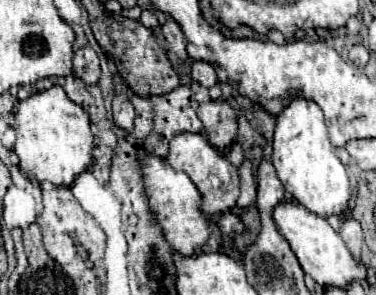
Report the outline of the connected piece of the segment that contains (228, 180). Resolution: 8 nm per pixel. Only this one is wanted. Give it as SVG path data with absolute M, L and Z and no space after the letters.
M181 132L177 136L173 136L171 144L169 144L169 156L167 162L175 168L185 172L195 186L199 188L199 192L203 194L203 204L201 210L209 216L213 214L225 214L229 212L239 198L239 168L233 166L225 152L215 148L213 144L209 144L205 134L193 134L193 132Z

